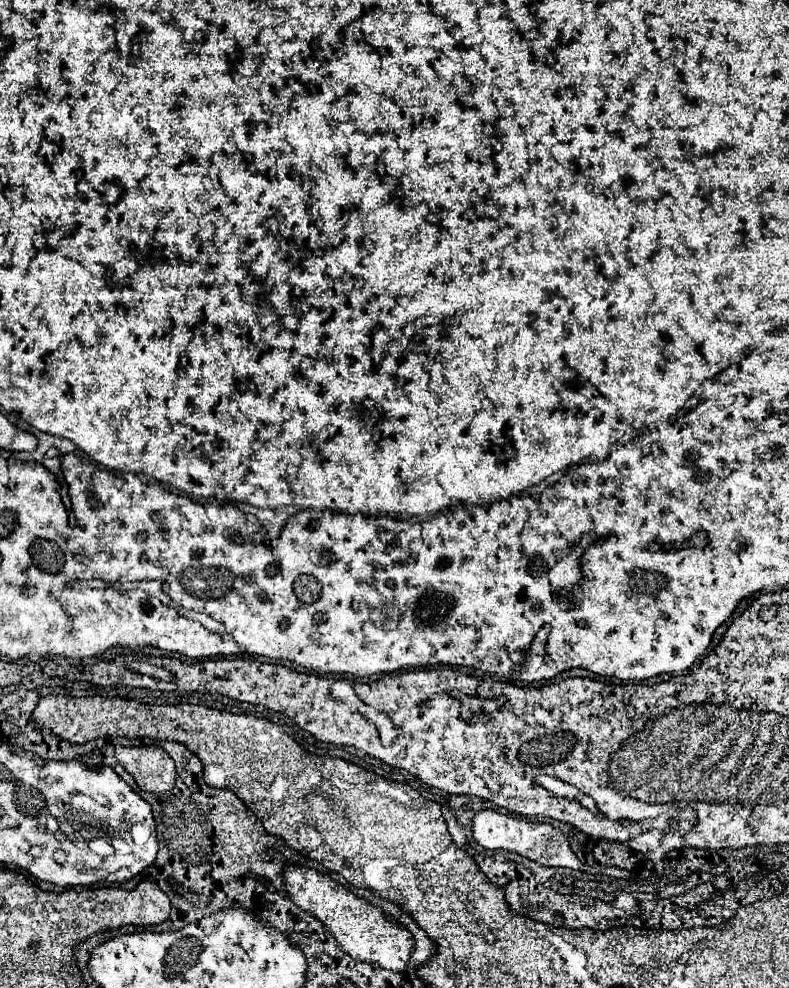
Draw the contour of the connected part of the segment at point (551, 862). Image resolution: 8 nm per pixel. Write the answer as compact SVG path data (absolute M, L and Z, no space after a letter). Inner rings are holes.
M481 810L473 818L473 838L483 848L517 852L543 866L563 866L563 868L573 868L573 870L583 870L583 872L589 870L589 866L583 864L575 856L575 852L569 848L565 834L549 822L531 822L531 820L509 816L509 814L499 814L495 810Z

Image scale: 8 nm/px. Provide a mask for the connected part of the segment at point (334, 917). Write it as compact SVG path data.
M289 864L283 868L283 882L289 900L295 902L301 910L315 916L337 940L341 950L345 950L345 954L361 962L377 964L391 972L403 972L407 968L409 958L415 950L413 934L405 926L393 922L393 918L383 908L377 908L375 904L359 898L353 890L335 882L329 874L317 872L313 868Z

